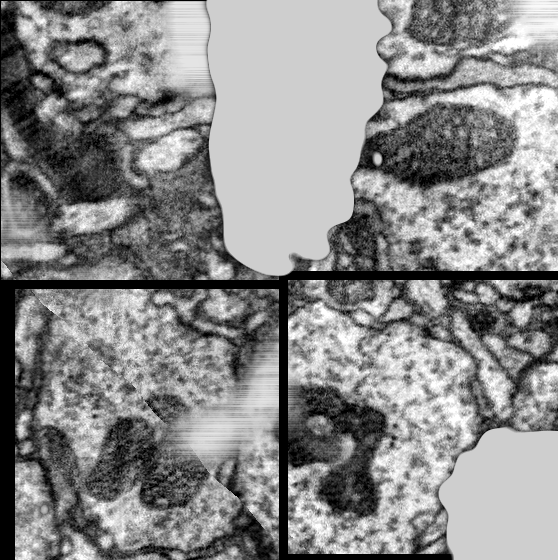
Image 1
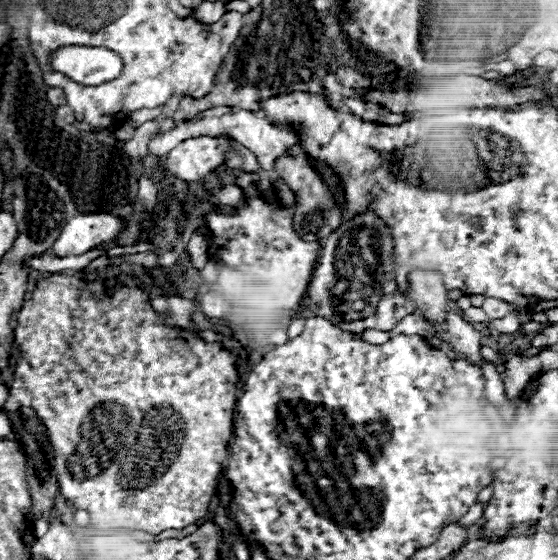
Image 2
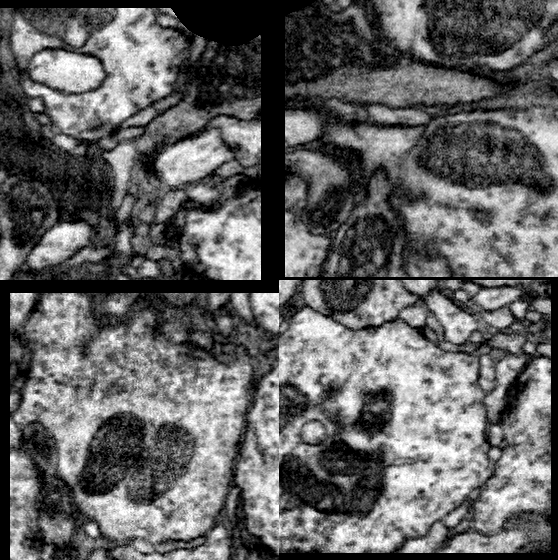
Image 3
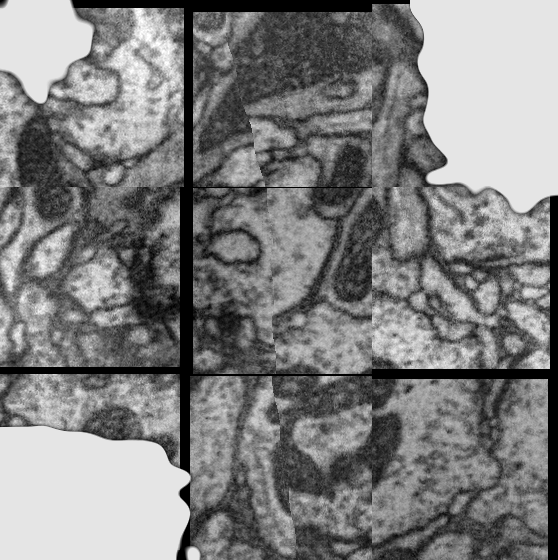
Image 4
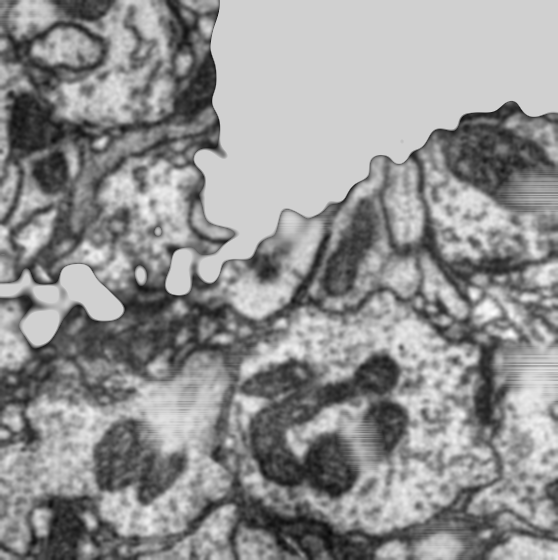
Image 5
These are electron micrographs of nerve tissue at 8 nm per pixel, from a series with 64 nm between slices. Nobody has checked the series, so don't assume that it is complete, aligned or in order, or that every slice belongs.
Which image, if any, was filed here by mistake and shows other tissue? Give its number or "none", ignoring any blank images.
none

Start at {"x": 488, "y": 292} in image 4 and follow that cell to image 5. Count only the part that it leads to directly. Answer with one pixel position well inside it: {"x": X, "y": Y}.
{"x": 485, "y": 312}

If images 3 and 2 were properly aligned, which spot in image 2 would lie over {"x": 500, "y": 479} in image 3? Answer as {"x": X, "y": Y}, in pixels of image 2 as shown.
{"x": 507, "y": 487}

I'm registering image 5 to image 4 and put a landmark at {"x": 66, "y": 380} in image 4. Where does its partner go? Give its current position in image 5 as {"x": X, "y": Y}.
{"x": 82, "y": 389}

